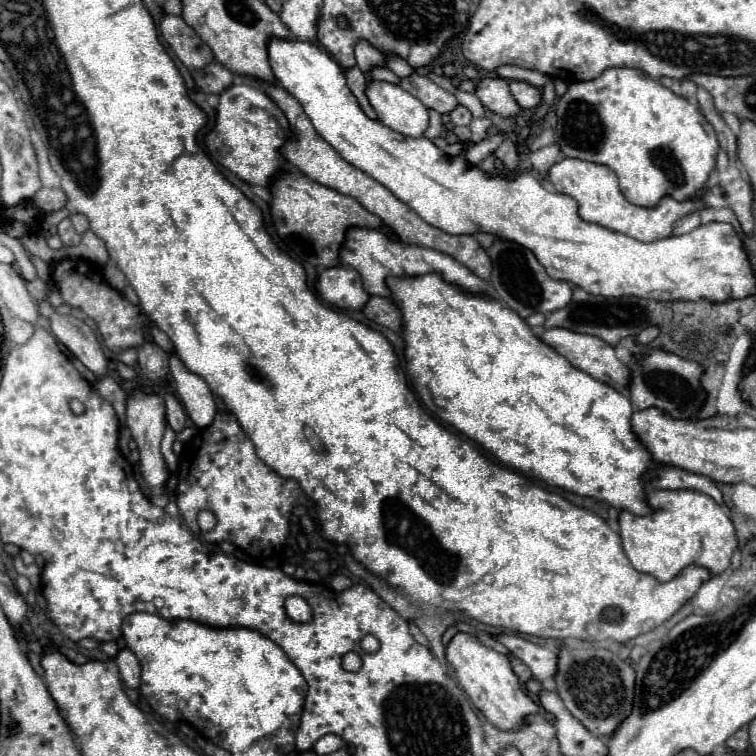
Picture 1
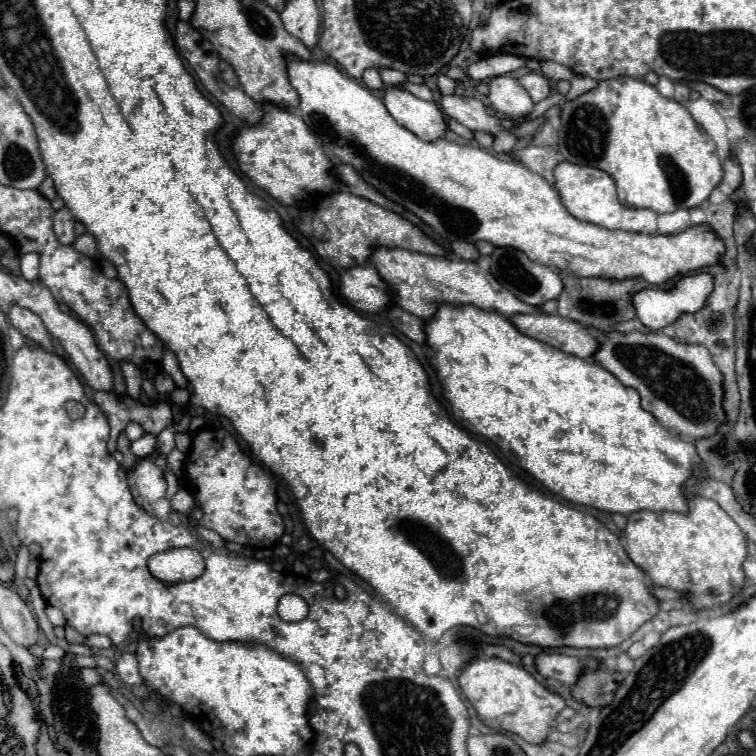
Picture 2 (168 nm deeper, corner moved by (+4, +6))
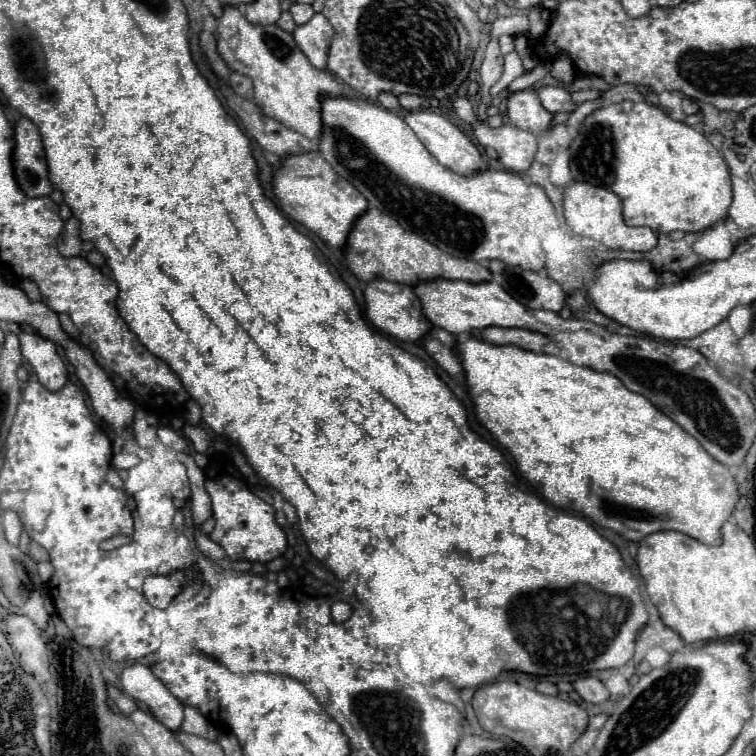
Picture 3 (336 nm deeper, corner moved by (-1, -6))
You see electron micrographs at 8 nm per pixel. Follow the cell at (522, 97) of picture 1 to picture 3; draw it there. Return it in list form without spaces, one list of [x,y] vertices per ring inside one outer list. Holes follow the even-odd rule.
[[[541,86],[537,88],[537,96],[541,104],[549,112],[573,112],[577,104],[571,100],[571,92],[565,86]]]

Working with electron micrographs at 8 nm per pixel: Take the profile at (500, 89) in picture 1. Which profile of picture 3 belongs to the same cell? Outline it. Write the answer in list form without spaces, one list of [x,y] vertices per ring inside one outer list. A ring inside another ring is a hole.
[[[535,90],[515,92],[507,102],[507,116],[517,128],[533,134],[547,132],[553,118],[553,114],[543,108],[541,100],[537,100]]]

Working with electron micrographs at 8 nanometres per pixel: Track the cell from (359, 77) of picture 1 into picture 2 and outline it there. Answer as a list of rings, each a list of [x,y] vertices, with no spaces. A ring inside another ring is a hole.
[[[368,68],[368,70],[362,74],[362,82],[364,82],[370,90],[380,90],[380,88],[384,86],[376,68]]]

